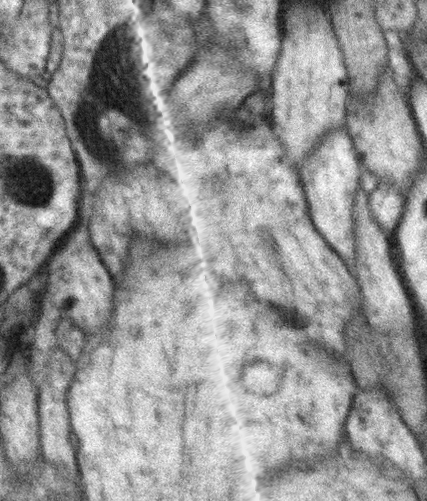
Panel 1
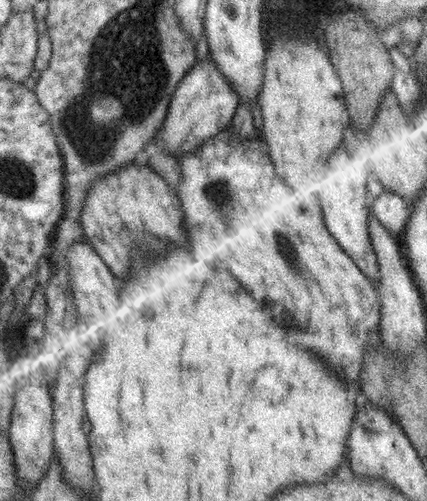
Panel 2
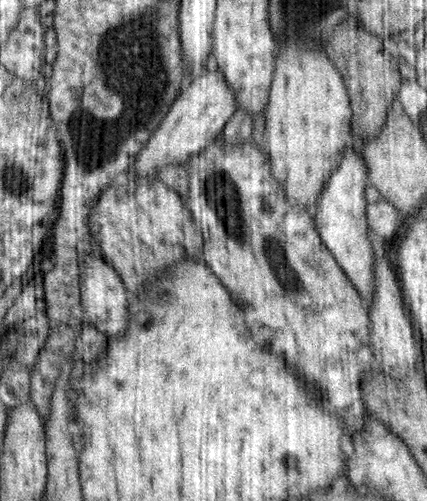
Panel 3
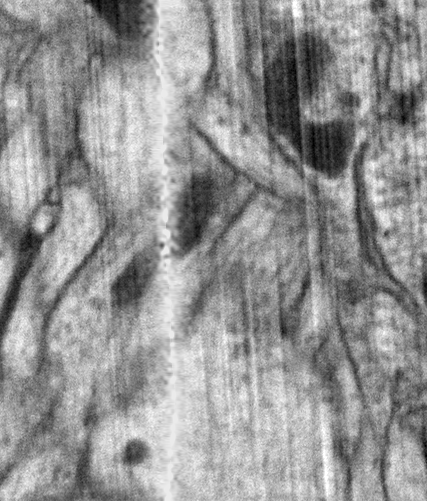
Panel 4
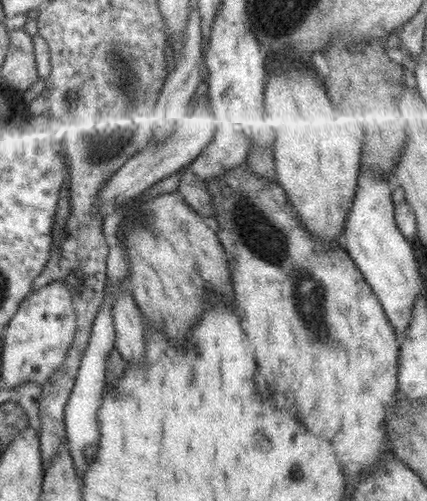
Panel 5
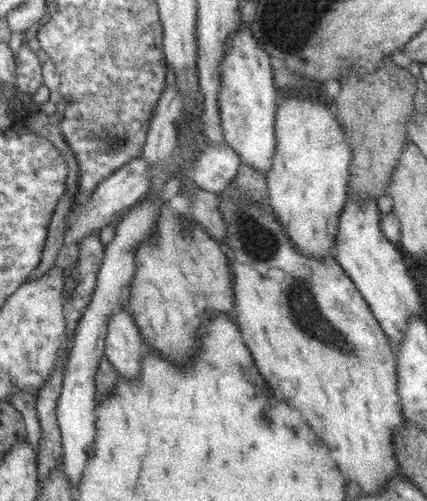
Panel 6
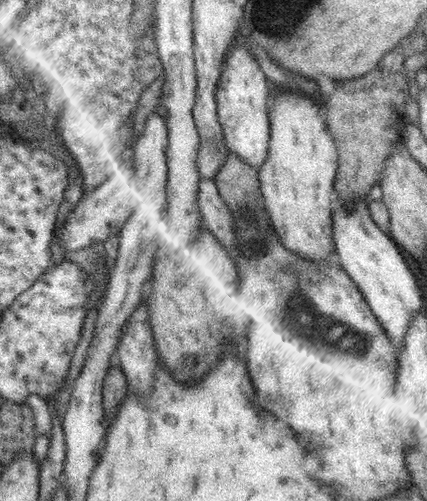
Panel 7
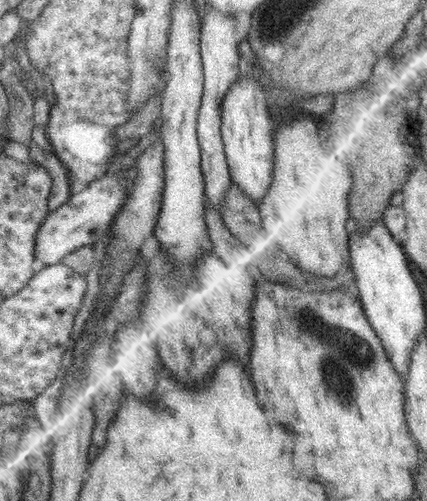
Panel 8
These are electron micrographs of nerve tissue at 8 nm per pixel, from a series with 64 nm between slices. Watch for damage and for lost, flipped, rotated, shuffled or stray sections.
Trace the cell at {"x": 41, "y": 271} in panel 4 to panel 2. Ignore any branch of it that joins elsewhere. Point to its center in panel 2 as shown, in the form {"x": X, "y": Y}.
{"x": 342, "y": 195}

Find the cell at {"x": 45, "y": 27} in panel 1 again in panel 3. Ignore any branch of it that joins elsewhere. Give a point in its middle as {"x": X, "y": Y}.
{"x": 23, "y": 54}

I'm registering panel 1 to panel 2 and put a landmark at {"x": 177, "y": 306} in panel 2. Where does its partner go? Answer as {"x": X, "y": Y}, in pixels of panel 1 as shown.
{"x": 167, "y": 325}

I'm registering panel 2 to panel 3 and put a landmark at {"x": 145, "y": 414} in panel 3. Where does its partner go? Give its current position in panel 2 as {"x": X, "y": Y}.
{"x": 157, "y": 407}

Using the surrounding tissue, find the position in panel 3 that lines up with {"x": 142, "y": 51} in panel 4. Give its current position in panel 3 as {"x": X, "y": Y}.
{"x": 287, "y": 54}

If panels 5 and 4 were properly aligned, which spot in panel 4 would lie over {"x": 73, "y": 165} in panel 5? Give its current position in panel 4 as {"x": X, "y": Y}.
{"x": 352, "y": 167}

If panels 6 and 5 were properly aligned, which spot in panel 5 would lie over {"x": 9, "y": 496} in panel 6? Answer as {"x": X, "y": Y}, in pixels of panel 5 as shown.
{"x": 10, "y": 496}

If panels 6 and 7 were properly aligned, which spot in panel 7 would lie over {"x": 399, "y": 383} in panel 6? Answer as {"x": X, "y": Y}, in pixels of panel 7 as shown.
{"x": 394, "y": 369}

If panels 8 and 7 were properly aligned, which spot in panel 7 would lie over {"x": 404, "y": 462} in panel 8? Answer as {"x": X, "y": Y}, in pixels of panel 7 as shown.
{"x": 407, "y": 460}

